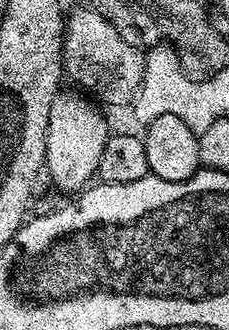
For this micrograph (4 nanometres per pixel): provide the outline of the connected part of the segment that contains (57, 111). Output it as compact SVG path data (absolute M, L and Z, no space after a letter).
M75 89L70 90L59 90L57 97L53 97L53 105L49 109L45 168L52 184L56 183L63 191L78 193L96 178L109 128L106 117L98 111L100 108L86 94Z

